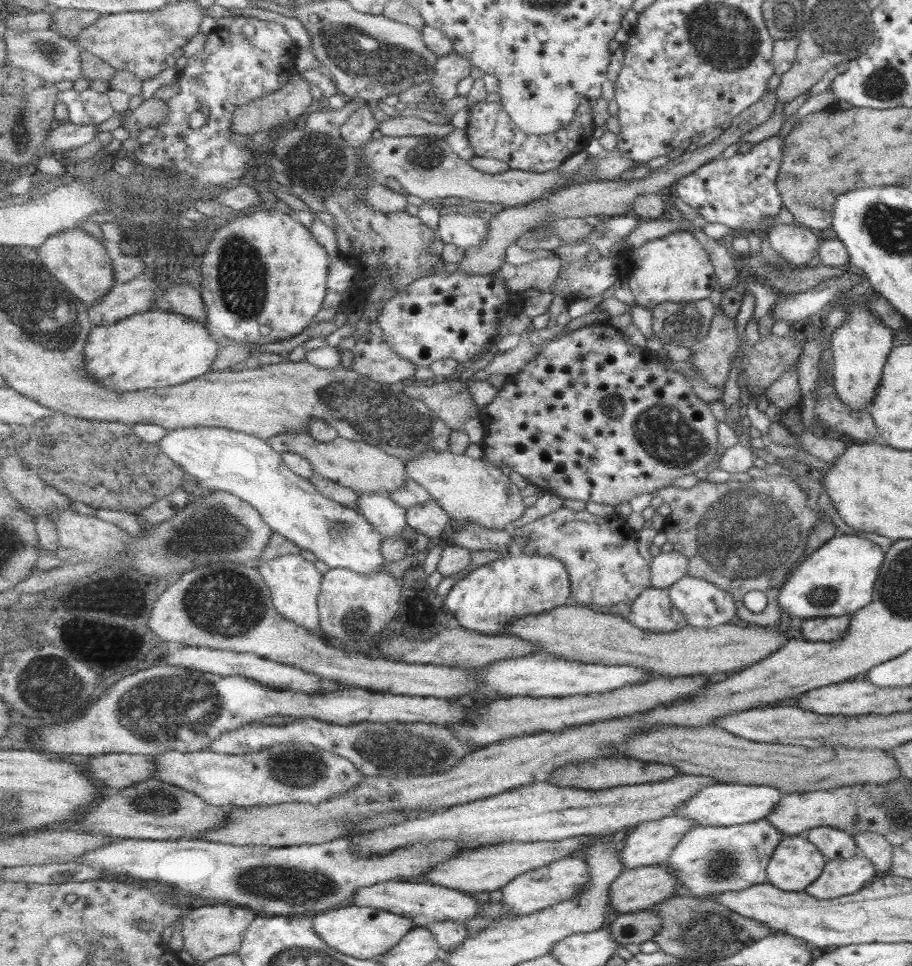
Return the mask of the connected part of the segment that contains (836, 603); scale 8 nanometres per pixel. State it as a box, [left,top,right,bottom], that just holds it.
[777,536,886,621]

